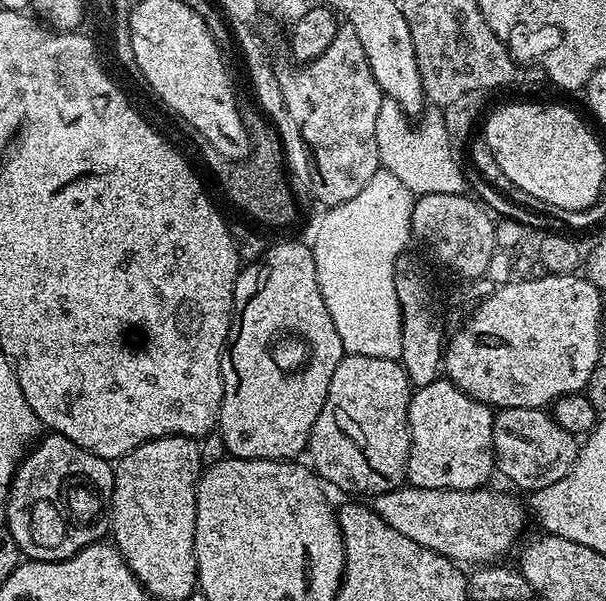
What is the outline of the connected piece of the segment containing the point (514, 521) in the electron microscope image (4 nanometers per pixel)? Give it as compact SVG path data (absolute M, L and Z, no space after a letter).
M401 486L375 497L372 509L388 526L394 527L406 538L456 563L491 565L511 548L524 528L526 514L518 497L508 492L491 492L490 489L485 486L471 492Z

